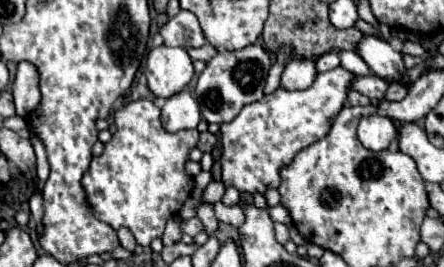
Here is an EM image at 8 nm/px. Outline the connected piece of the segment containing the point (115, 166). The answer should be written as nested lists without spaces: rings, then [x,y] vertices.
[[[140,98],[116,112],[118,132],[104,146],[102,156],[92,158],[82,186],[92,204],[94,216],[114,230],[126,226],[140,246],[160,238],[166,220],[182,208],[194,190],[194,178],[184,172],[190,150],[198,142],[198,130],[170,134],[160,124],[160,108]]]

